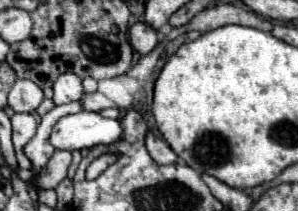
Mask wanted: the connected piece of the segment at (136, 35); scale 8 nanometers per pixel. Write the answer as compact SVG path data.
M138 22L130 28L130 44L138 54L150 54L158 44L158 32L144 22Z

